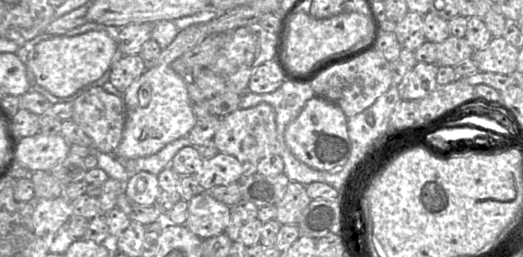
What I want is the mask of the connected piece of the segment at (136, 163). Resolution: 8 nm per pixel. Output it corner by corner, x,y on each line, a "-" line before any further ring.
182,137
167,144
154,155
122,162
130,173
146,171
157,175
170,166
173,157
181,148
188,145
191,145
188,138

